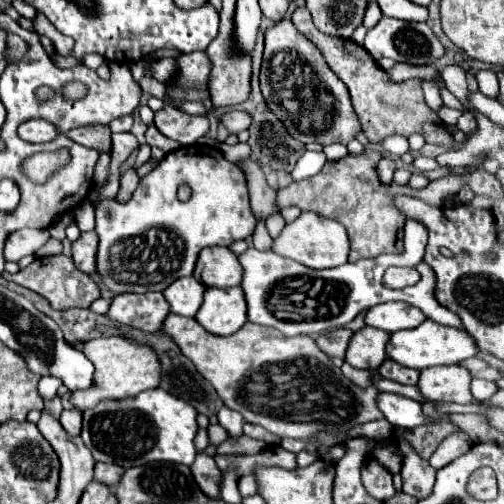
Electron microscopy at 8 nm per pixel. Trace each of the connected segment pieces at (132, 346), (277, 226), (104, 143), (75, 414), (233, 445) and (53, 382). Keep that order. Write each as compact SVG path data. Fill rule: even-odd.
M103 336L103 338L89 340L83 346L83 354L95 366L95 388L73 392L71 402L79 410L93 408L99 400L105 400L105 398L121 400L121 398L137 396L139 392L151 390L151 388L159 386L159 382L161 382L161 362L159 362L159 356L155 354L155 350L151 350L149 346L131 342L125 336L109 336L109 338Z
M273 214L273 216L269 216L265 224L267 224L267 230L269 230L271 238L277 238L277 236L281 234L281 230L285 228L285 220L283 220L281 214Z
M108 125L82 126L69 130L67 138L73 142L111 154L111 130Z
M73 408L73 410L63 410L59 422L61 422L61 426L65 428L65 432L71 434L71 436L77 436L77 434L81 432L81 412L79 412L77 408Z
M241 434L239 438L231 438L225 440L223 444L217 446L217 454L259 454L263 452L267 444L263 444L261 440L253 440L245 434Z
M43 376L43 378L39 380L39 394L41 394L41 398L43 398L43 400L53 398L53 396L57 394L57 388L59 388L61 384L63 384L61 378L55 378L55 376Z

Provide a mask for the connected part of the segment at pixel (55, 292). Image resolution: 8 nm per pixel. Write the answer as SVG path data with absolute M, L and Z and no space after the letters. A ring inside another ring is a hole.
M57 254L57 256L45 256L45 258L35 258L27 268L19 270L17 274L1 274L5 280L11 280L19 286L25 286L37 294L41 294L55 310L69 310L69 308L89 308L99 296L101 296L101 288L99 284L83 274L81 270L77 270L77 266L73 264L73 258L65 256L65 254Z

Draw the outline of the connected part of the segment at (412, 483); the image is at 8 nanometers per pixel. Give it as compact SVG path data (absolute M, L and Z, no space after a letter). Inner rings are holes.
M399 440L399 450L403 454L403 492L415 498L425 498L431 494L433 482L435 482L435 468L429 466L419 454L403 440Z

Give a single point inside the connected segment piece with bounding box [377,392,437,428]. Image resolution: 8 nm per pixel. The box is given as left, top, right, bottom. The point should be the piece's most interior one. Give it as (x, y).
(400, 411)

